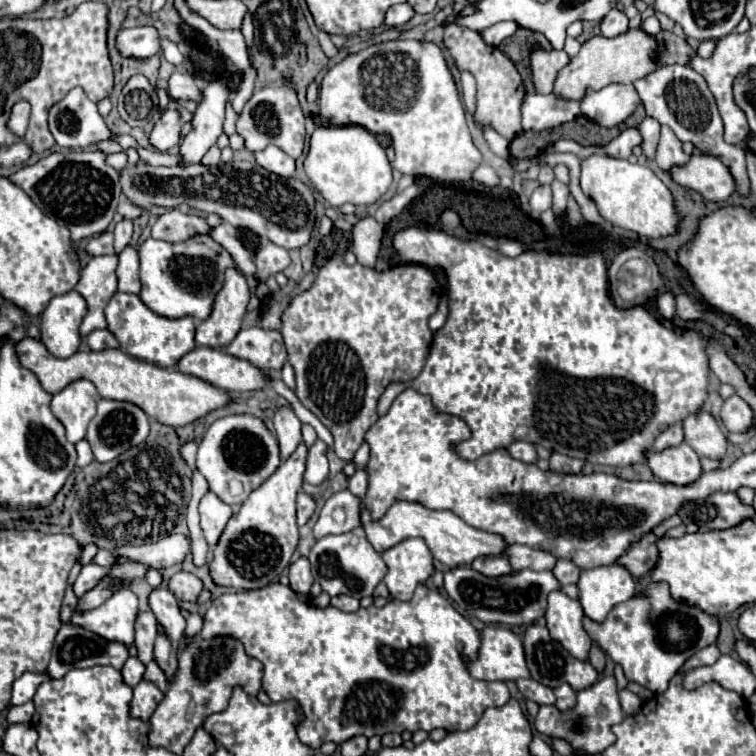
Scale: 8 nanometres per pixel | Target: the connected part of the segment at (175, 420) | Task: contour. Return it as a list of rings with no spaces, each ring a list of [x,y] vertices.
[[[21,338],[15,344],[17,356],[21,366],[29,368],[41,382],[41,386],[49,392],[61,392],[67,384],[71,384],[73,380],[85,378],[91,380],[99,392],[101,398],[109,398],[109,400],[125,400],[125,402],[133,402],[139,408],[143,408],[151,418],[159,420],[161,424],[167,426],[185,426],[195,422],[201,416],[207,416],[209,412],[213,412],[215,408],[221,408],[227,404],[229,394],[223,392],[221,388],[195,378],[195,376],[187,376],[179,370],[167,370],[143,360],[137,360],[129,354],[123,354],[121,350],[101,350],[101,352],[75,352],[73,356],[61,360],[57,356],[53,356],[41,340],[37,338]]]

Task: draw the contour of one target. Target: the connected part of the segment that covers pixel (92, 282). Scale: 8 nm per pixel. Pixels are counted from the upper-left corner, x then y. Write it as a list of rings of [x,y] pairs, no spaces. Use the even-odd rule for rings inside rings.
[[[111,254],[111,256],[91,258],[89,264],[81,270],[81,278],[75,286],[75,290],[87,302],[87,316],[79,326],[81,336],[87,336],[97,328],[107,328],[103,310],[109,298],[117,292],[115,268],[117,268],[117,256]]]

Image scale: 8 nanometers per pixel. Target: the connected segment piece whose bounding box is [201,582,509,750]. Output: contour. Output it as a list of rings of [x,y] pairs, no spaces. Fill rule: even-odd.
[[[269,584],[269,586],[263,586],[259,590],[249,590],[249,592],[241,592],[241,594],[223,594],[219,598],[213,600],[211,608],[207,610],[205,614],[205,624],[203,624],[203,630],[201,630],[201,636],[205,640],[213,638],[213,636],[233,636],[237,640],[241,640],[245,644],[245,652],[253,658],[257,658],[259,662],[263,662],[265,666],[265,674],[263,674],[263,690],[269,694],[269,698],[273,702],[283,702],[283,700],[297,700],[305,712],[305,720],[299,724],[299,738],[301,742],[309,744],[311,748],[319,750],[319,746],[323,742],[335,742],[335,744],[341,744],[353,736],[383,736],[387,732],[403,732],[403,730],[409,730],[409,732],[415,732],[415,730],[425,730],[425,732],[431,732],[433,728],[445,728],[449,732],[455,732],[455,730],[469,730],[473,728],[479,718],[483,716],[483,712],[487,708],[493,708],[493,706],[503,706],[507,700],[509,700],[509,690],[505,686],[505,682],[483,682],[483,680],[475,680],[471,678],[471,674],[467,672],[467,664],[463,660],[463,654],[473,660],[477,650],[479,650],[479,632],[439,594],[439,592],[433,592],[429,590],[427,586],[417,586],[413,598],[409,602],[401,602],[401,600],[391,600],[387,602],[383,608],[377,608],[377,606],[369,606],[369,608],[359,608],[357,612],[341,612],[339,608],[335,606],[327,606],[327,608],[317,608],[313,604],[303,604],[295,598],[295,592],[289,588],[289,586],[283,586],[283,584]]]

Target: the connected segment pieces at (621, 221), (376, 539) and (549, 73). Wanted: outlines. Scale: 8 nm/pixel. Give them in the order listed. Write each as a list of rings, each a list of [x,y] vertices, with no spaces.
[[[593,154],[581,162],[581,188],[583,194],[595,202],[601,218],[623,230],[647,238],[665,238],[679,230],[681,216],[675,210],[673,194],[647,166]]]
[[[395,502],[387,514],[381,520],[373,520],[369,510],[361,510],[361,524],[367,532],[369,542],[377,552],[383,552],[407,538],[423,538],[429,550],[433,552],[433,558],[439,560],[445,566],[471,566],[471,562],[479,556],[505,556],[507,542],[503,536],[485,532],[479,528],[473,528],[465,524],[457,514],[449,510],[429,510],[421,504],[413,502]]]
[[[533,46],[529,54],[529,64],[533,70],[533,84],[539,94],[551,94],[557,72],[569,64],[569,56],[563,50],[543,50]]]

